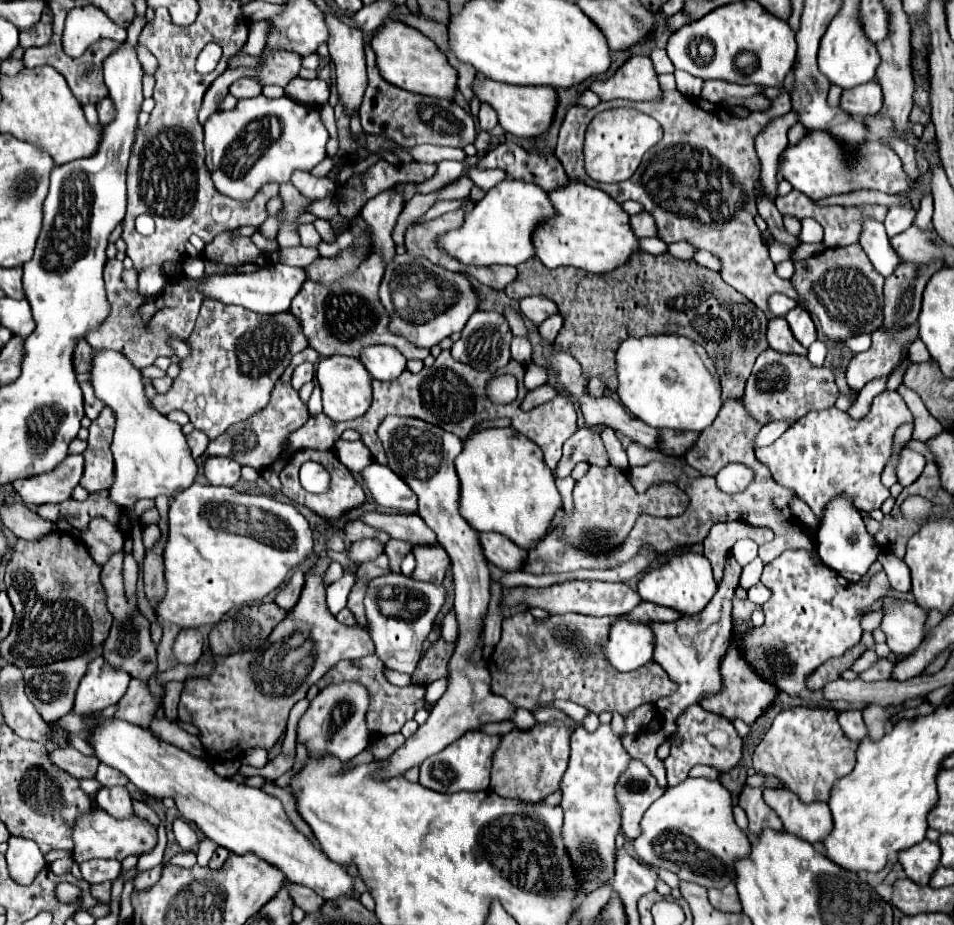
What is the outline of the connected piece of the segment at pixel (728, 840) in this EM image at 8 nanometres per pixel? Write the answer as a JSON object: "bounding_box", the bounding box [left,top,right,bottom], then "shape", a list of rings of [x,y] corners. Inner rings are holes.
{"bounding_box":[633,781,751,889],"shape":[[[683,781],[677,787],[669,787],[645,811],[641,829],[643,833],[633,841],[633,849],[643,863],[669,869],[679,875],[679,879],[703,885],[707,889],[719,889],[731,883],[731,879],[735,881],[735,861],[751,853],[751,843],[747,835],[737,827],[733,819],[731,793],[719,781]],[[663,833],[681,833],[693,841],[693,847],[689,843],[687,853],[659,855],[655,851],[655,841]]]}

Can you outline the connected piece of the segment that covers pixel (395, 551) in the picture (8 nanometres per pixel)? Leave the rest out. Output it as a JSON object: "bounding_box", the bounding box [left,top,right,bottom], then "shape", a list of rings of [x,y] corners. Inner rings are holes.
{"bounding_box":[385,541,413,573],"shape":[[[389,541],[385,545],[385,555],[389,557],[389,569],[393,573],[401,573],[401,561],[413,547],[405,541]]]}

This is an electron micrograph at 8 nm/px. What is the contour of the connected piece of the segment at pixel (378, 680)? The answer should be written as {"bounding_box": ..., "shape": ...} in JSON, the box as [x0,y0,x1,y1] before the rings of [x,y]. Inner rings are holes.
{"bounding_box":[307,655,425,735],"shape":[[[367,655],[367,657],[355,659],[355,661],[339,661],[331,671],[327,671],[327,675],[323,675],[323,679],[319,679],[309,689],[307,699],[311,701],[327,685],[335,685],[335,683],[343,683],[343,681],[357,681],[363,687],[367,687],[367,691],[371,693],[371,703],[369,703],[369,709],[367,709],[367,729],[369,729],[369,733],[379,733],[379,735],[399,733],[401,727],[405,725],[405,721],[413,719],[413,715],[421,707],[425,707],[425,687],[421,687],[421,685],[407,685],[407,687],[391,685],[383,675],[383,663],[379,661],[377,655]]]}

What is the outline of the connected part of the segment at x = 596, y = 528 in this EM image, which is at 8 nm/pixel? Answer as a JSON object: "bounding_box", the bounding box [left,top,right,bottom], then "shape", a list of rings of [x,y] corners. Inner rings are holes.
{"bounding_box":[549,465,687,551],"shape":[[[591,465],[589,473],[575,483],[573,489],[573,511],[571,515],[561,509],[555,513],[553,525],[549,531],[561,531],[563,541],[587,547],[587,551],[607,551],[607,547],[619,547],[623,539],[627,539],[635,519],[642,514],[654,517],[677,517],[687,509],[687,495],[675,485],[655,485],[647,493],[635,493],[623,471],[615,471],[615,467],[595,467]]]}

